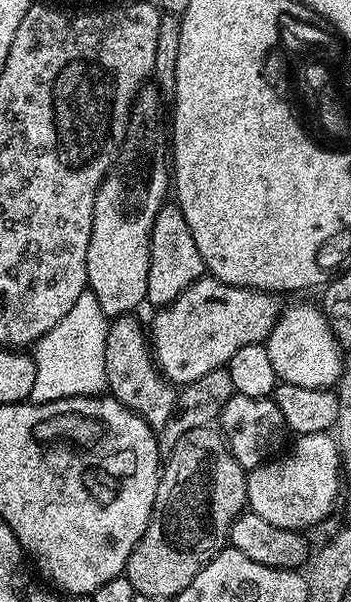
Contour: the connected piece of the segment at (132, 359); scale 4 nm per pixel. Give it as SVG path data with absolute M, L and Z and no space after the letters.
M134 313L124 314L122 318L116 318L107 327L107 339L105 340L105 376L107 377L107 390L110 397L116 398L125 408L132 410L137 416L141 416L150 424L152 430L158 432L165 424L169 424L169 416L175 411L175 399L177 390L159 372L155 364L155 355L151 348L148 331L135 319Z

